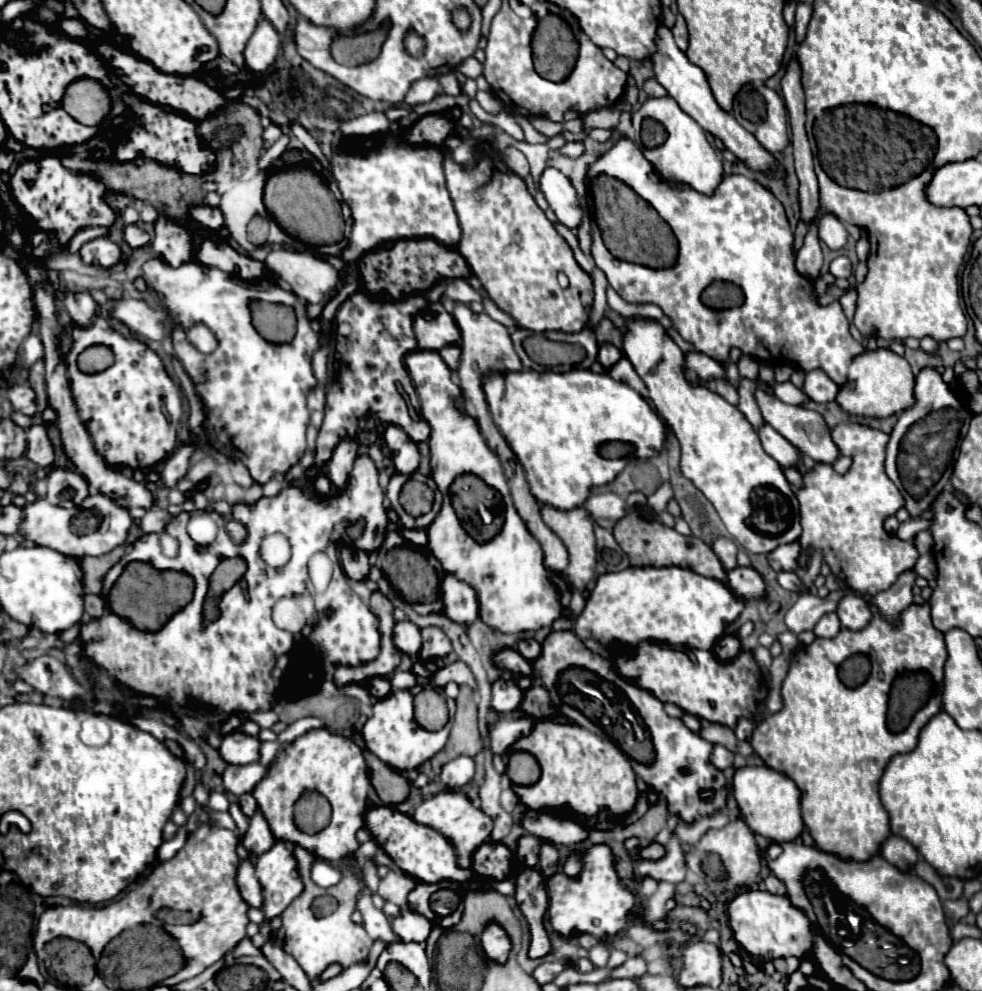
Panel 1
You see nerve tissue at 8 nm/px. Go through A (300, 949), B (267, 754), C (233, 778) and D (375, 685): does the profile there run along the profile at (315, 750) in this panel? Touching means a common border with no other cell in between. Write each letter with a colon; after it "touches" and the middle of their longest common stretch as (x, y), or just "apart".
A: touches (306, 850)
B: touches (275, 757)
C: touches (260, 780)
D: apart

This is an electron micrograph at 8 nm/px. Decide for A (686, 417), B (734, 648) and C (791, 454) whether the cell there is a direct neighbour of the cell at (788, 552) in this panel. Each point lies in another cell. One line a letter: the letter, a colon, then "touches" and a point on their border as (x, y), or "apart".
A: touches (782, 544)
B: apart
C: apart

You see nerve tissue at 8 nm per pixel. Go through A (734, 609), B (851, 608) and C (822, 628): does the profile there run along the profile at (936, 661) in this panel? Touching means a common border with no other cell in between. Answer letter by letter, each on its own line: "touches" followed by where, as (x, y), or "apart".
A: apart
B: touches (864, 626)
C: touches (831, 637)

